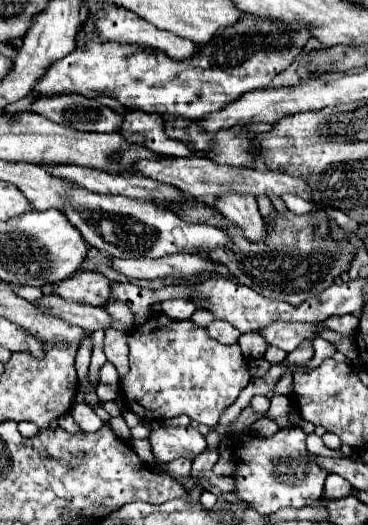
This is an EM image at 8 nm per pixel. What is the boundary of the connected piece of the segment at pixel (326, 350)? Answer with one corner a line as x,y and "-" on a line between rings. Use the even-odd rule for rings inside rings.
313,338
313,346
315,346
313,360
309,364
305,364
305,366
297,366
295,370
313,370
315,366
319,366
319,362
323,362
325,358
329,358
329,356
333,356
337,352
335,346
331,342
327,342
327,340
323,340
323,338

